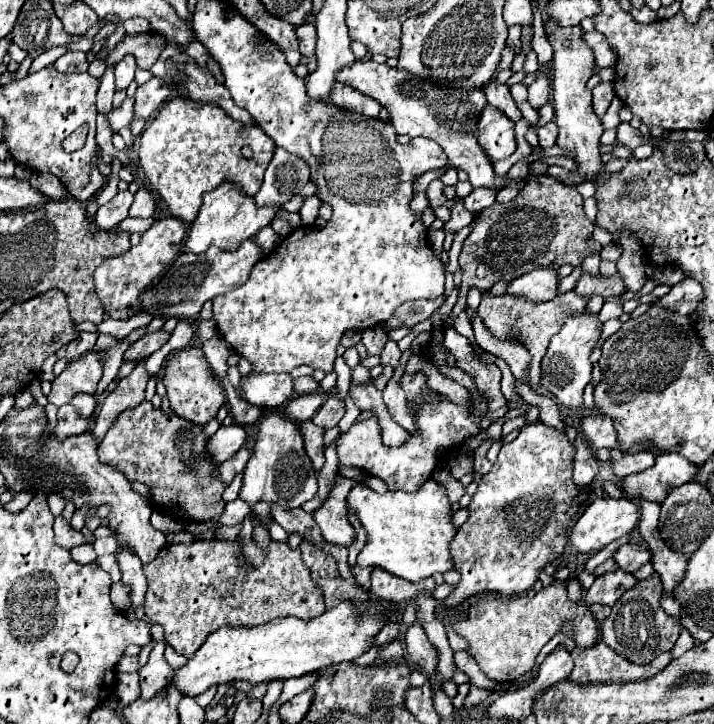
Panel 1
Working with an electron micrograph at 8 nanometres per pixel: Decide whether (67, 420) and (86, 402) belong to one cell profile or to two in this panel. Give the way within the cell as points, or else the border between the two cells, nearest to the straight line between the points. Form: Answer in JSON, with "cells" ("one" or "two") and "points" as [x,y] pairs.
{"cells":"two","points":[[70,403],[76,409],[76,412],[78,412],[78,414],[80,416],[83,416],[84,418],[89,418],[94,413]]}

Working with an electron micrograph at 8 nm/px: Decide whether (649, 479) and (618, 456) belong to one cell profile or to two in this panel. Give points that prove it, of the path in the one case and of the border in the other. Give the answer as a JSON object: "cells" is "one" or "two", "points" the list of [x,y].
{"cells":"two","points":[[624,479],[628,476],[631,476],[632,474],[644,472],[644,470],[647,470],[648,468],[653,468],[655,464],[656,454]]}

